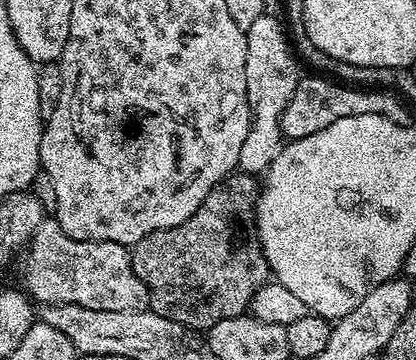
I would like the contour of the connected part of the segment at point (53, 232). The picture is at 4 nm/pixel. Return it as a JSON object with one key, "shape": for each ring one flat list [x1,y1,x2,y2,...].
{"shape":[[45,219,32,233,26,253,22,288,36,302,43,305,89,307,93,311,148,308,149,294,145,283,137,279,137,271,133,271,128,246,108,241,73,239,61,231,55,220]]}

